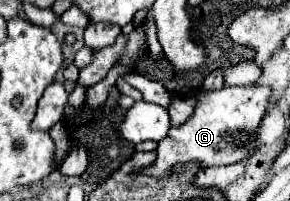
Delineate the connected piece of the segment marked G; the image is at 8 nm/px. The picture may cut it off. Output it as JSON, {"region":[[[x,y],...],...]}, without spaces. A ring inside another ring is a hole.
{"region":[[[251,85],[251,87],[225,87],[221,91],[203,89],[197,97],[193,115],[181,127],[171,127],[167,137],[159,141],[157,159],[145,173],[153,177],[167,175],[173,165],[199,161],[203,167],[219,167],[241,163],[255,151],[257,129],[265,117],[267,103],[271,99],[271,87]],[[243,149],[243,151],[239,151]]]}

